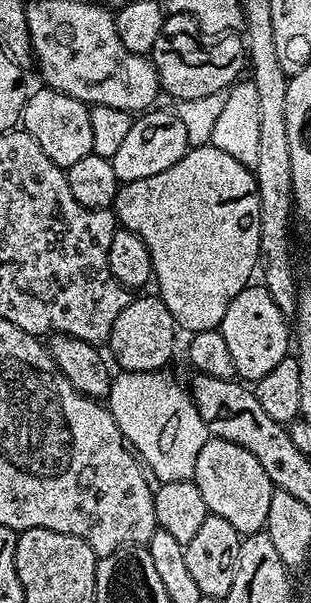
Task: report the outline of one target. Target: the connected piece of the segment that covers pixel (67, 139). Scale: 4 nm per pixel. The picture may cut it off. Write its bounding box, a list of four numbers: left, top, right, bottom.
[22,89,93,168]

